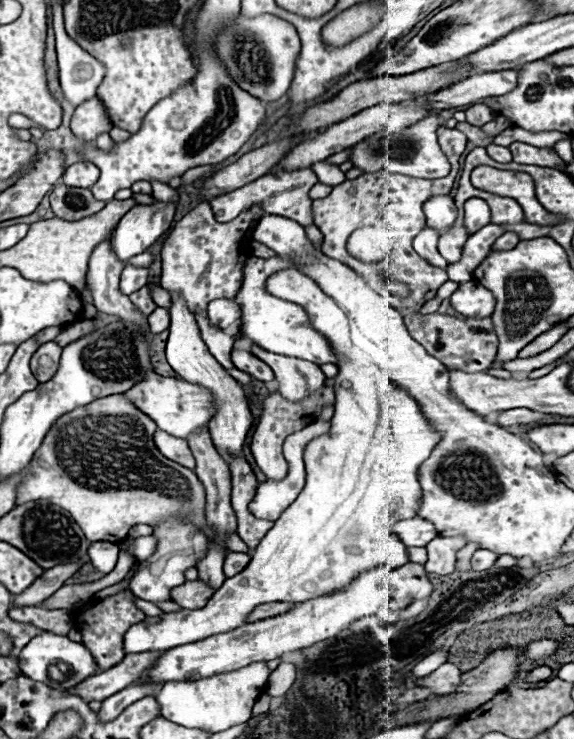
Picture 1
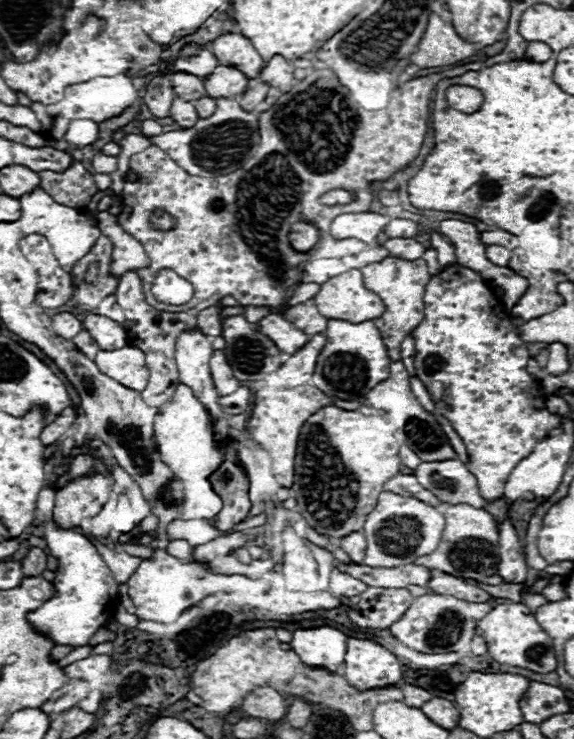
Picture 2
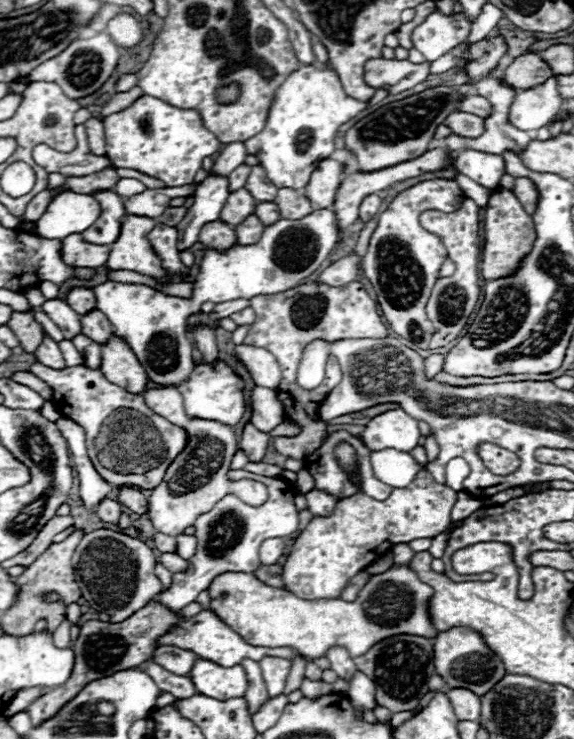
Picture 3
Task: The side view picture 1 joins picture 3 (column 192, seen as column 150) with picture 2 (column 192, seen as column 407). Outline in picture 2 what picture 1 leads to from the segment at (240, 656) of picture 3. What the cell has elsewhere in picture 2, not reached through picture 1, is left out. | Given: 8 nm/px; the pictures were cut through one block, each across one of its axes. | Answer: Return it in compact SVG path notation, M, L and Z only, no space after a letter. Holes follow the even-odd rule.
M178 384L168 404L162 406L156 414L154 440L160 452L160 460L174 472L174 476L184 486L182 520L216 520L214 516L218 516L218 512L222 510L222 498L212 490L208 476L212 476L224 462L224 450L214 440L210 412L198 402L194 392L186 384ZM172 540L168 544L168 550L172 552L172 556L176 556L176 558L180 558L184 562L196 562L194 560L194 554L192 554L194 548L186 540Z

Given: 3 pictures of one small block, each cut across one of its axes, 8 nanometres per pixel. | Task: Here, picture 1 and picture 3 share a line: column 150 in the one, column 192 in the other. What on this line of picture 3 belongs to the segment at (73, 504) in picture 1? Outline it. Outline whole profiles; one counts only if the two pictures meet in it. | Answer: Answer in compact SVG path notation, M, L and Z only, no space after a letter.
M150 388L142 396L152 412L164 416L176 426L182 426L190 436L186 450L170 464L162 484L154 488L148 498L148 516L152 520L152 526L162 534L178 536L186 528L190 528L200 514L208 512L222 496L232 492L232 482L226 474L230 470L232 456L238 450L236 434L226 424L198 418L190 420L184 412L182 394L176 388Z

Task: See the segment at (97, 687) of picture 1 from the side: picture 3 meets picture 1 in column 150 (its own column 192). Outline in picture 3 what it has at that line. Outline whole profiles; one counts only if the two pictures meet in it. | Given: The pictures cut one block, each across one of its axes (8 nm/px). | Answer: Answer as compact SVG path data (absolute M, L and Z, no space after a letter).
M160 646L152 656L152 660L156 664L160 664L162 668L166 668L168 672L174 672L178 676L186 676L192 670L196 658L198 656L194 656L194 652L182 650L182 648L174 648L174 646L170 646L170 648Z

